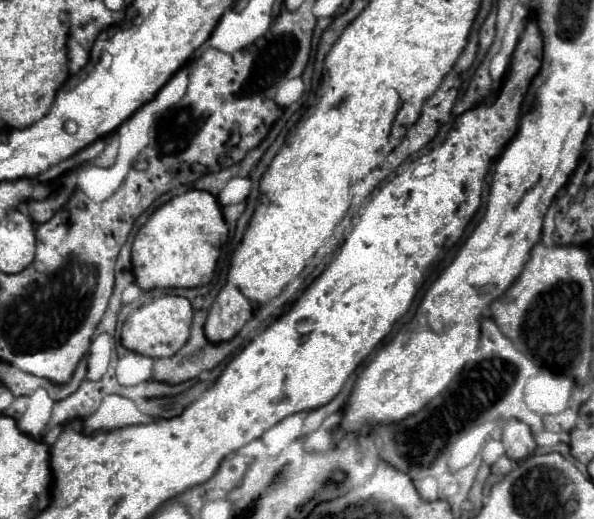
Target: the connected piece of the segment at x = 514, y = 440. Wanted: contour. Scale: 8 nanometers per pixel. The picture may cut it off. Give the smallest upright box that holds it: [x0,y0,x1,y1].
[502,419,536,461]

